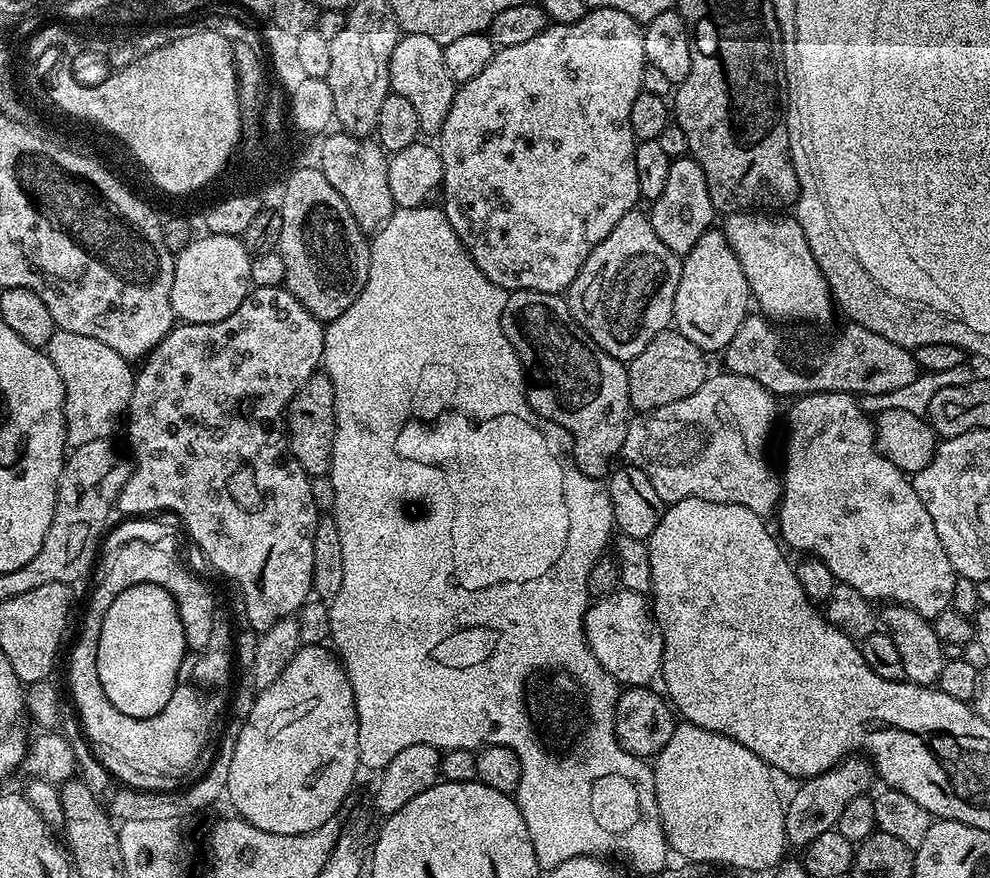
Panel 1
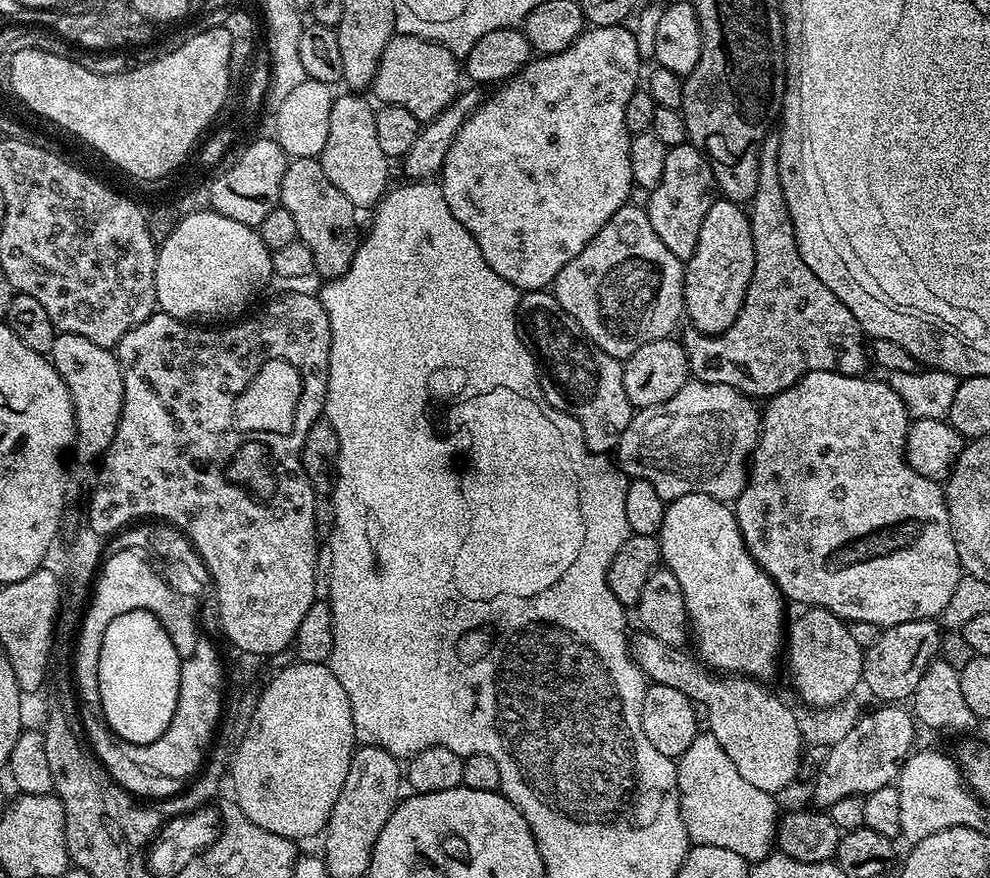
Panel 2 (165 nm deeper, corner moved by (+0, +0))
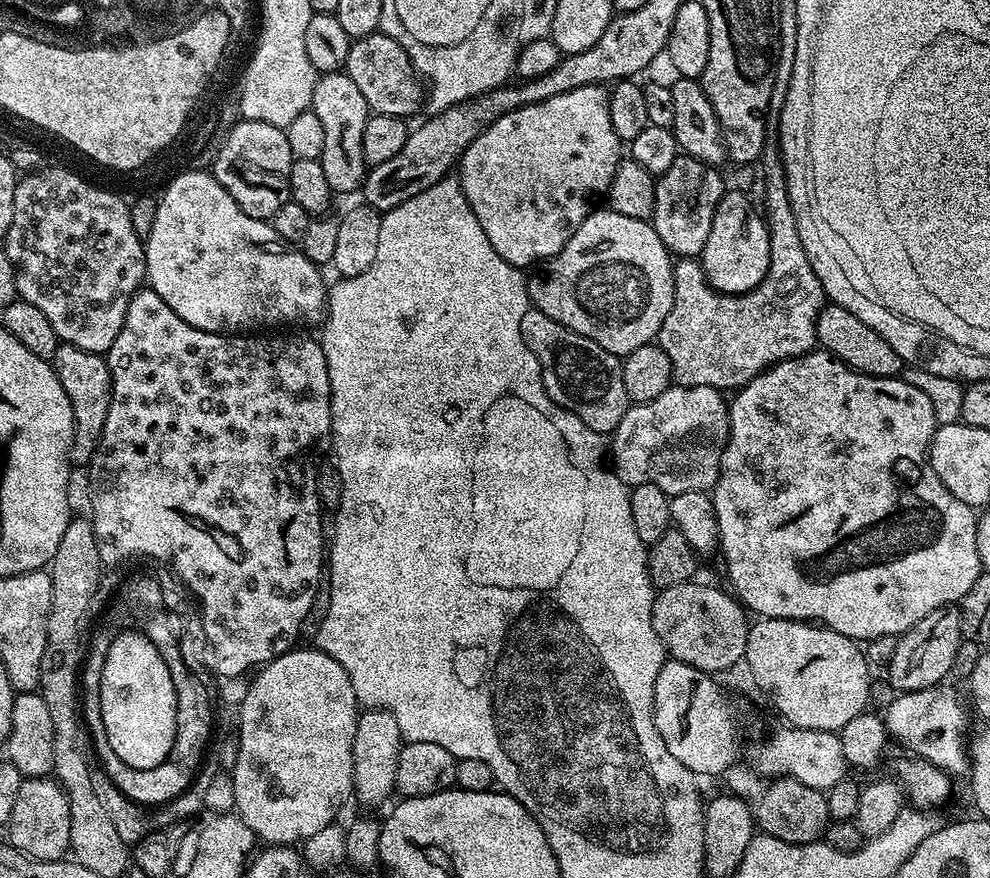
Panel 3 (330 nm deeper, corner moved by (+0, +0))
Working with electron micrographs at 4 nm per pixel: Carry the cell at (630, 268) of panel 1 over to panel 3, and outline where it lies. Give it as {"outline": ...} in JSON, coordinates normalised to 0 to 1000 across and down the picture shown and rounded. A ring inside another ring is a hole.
{"outline":[[[614,235],[595,240],[594,246],[580,262],[576,276],[555,296],[546,296],[533,314],[533,341],[552,362],[604,390],[616,403],[635,405],[644,394],[660,391],[667,382],[669,367],[677,358],[681,344],[680,293],[665,271],[655,251],[634,248],[619,241]]]}

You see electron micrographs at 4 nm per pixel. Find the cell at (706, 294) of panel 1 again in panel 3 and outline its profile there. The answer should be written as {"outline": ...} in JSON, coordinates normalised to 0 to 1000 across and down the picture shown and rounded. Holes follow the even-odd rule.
{"outline":[[[732,218],[725,230],[725,239],[721,244],[721,257],[717,257],[717,271],[713,271],[713,280],[709,288],[709,300],[714,322],[725,333],[746,335],[764,328],[774,317],[778,303],[778,267],[773,247],[760,233],[760,228],[752,219]]]}

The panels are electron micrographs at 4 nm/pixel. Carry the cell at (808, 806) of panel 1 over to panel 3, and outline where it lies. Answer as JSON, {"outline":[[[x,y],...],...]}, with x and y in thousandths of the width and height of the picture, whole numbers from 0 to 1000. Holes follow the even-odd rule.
{"outline":[[[946,781],[922,788],[911,788],[892,812],[893,830],[898,839],[914,852],[914,858],[924,859],[928,864],[938,866],[963,886],[977,880],[980,875],[980,852],[976,846],[978,811],[970,793],[962,784]]]}

